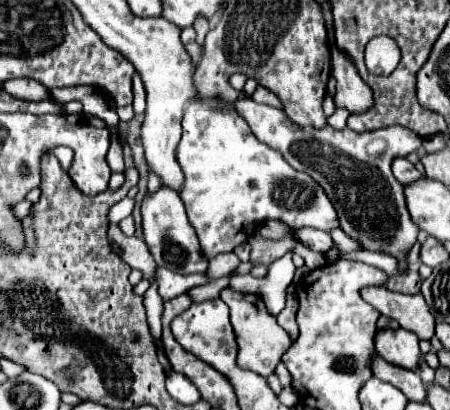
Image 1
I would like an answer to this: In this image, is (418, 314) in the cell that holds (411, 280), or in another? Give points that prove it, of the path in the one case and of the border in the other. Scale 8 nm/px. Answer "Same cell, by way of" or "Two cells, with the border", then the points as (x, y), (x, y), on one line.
Two cells, with the border (385, 285), (390, 290), (401, 292), (402, 294), (414, 295), (421, 293)

